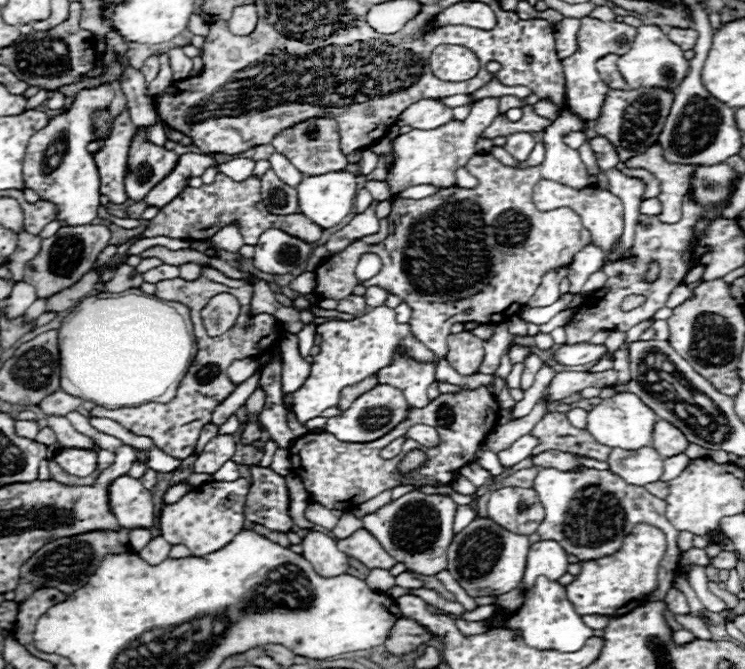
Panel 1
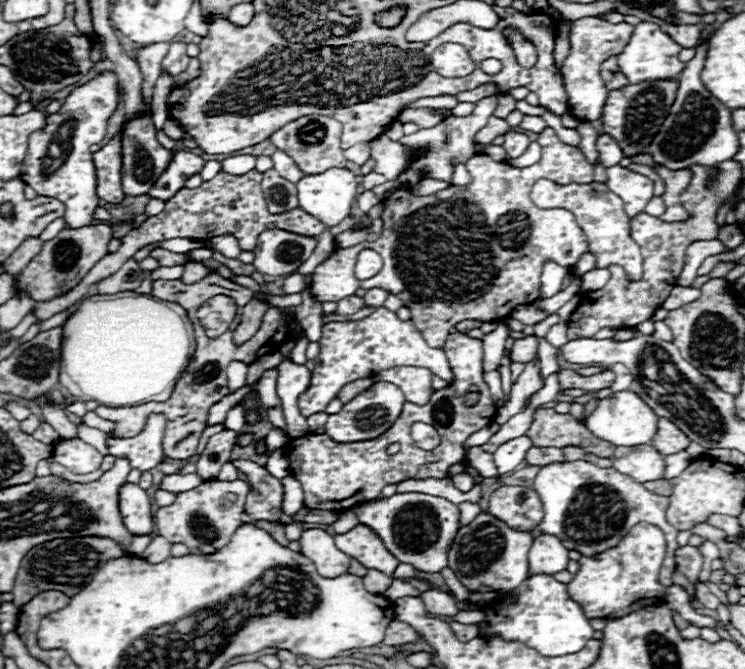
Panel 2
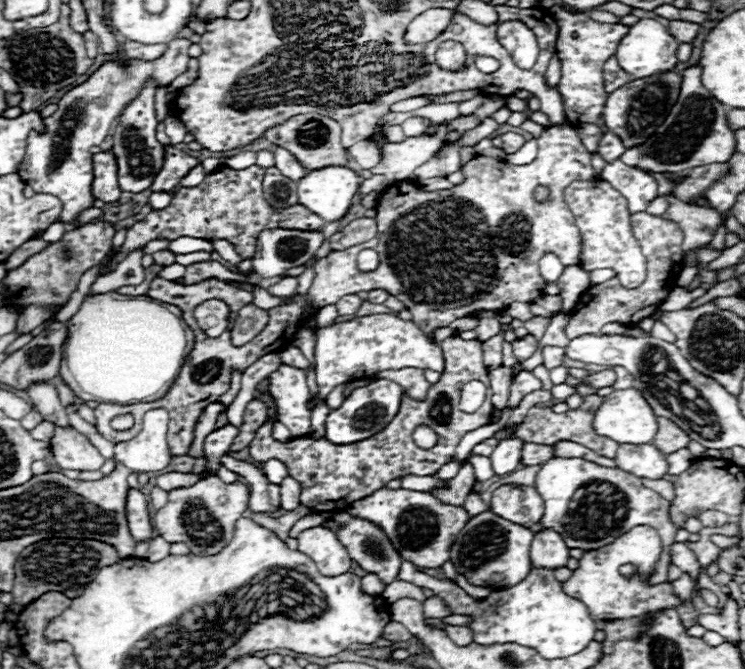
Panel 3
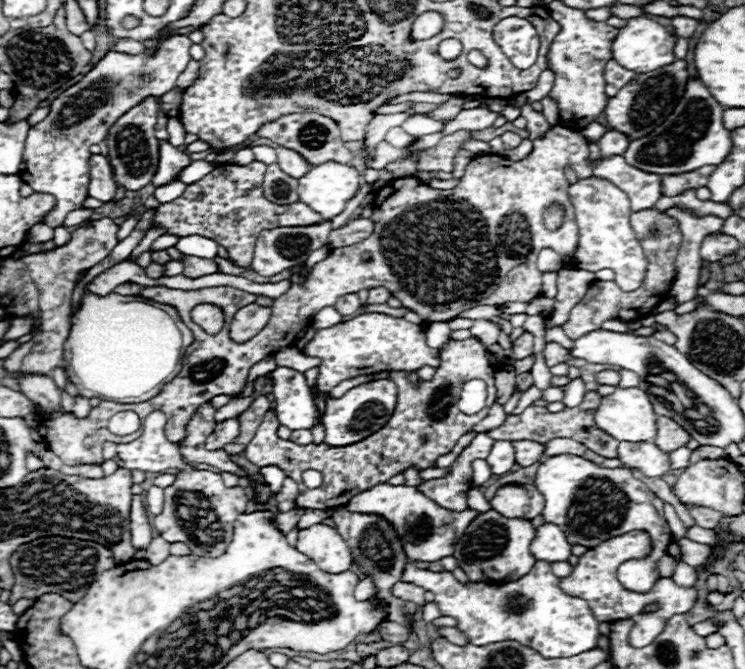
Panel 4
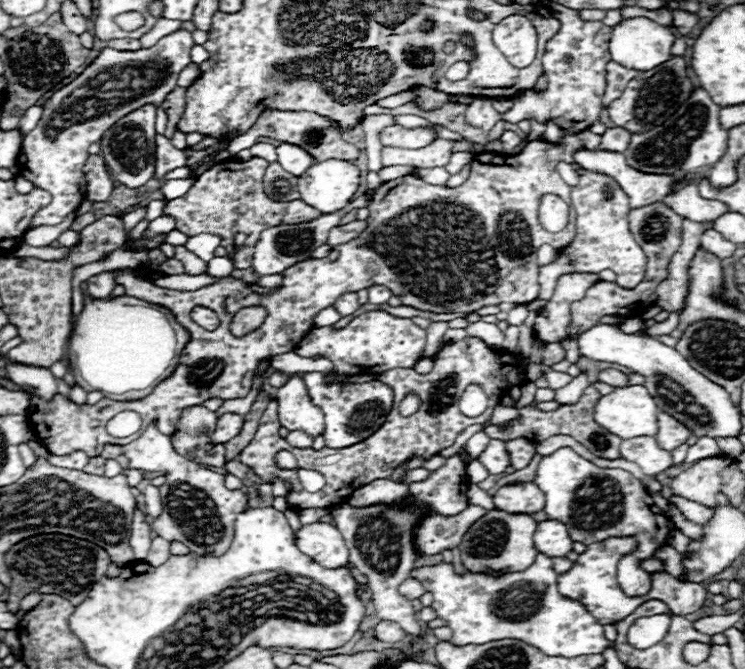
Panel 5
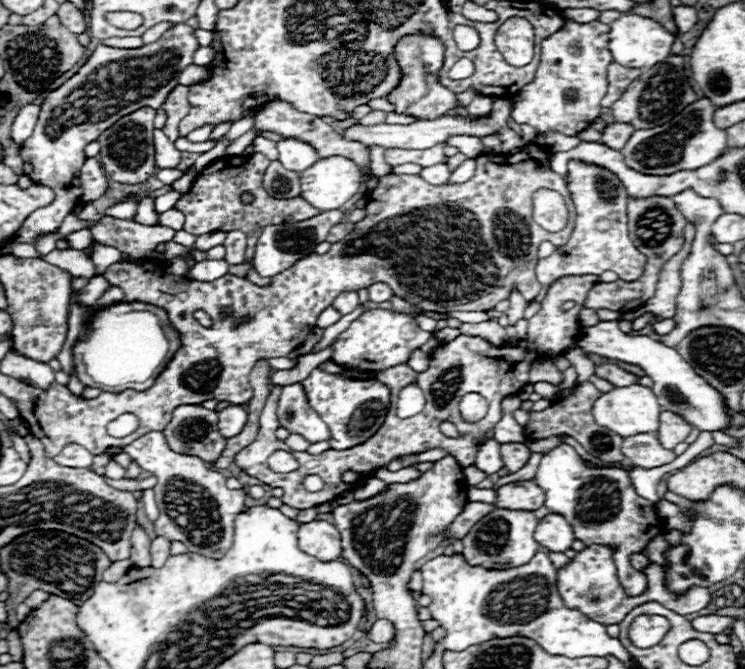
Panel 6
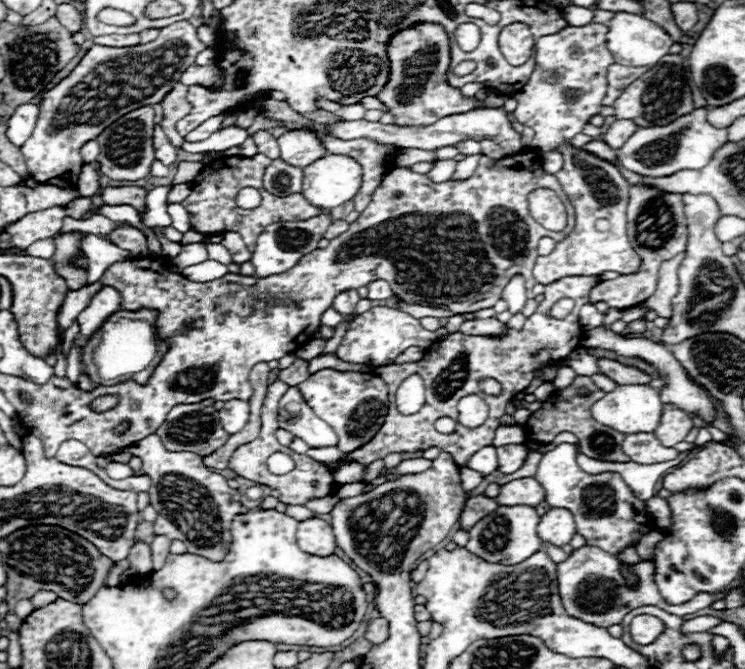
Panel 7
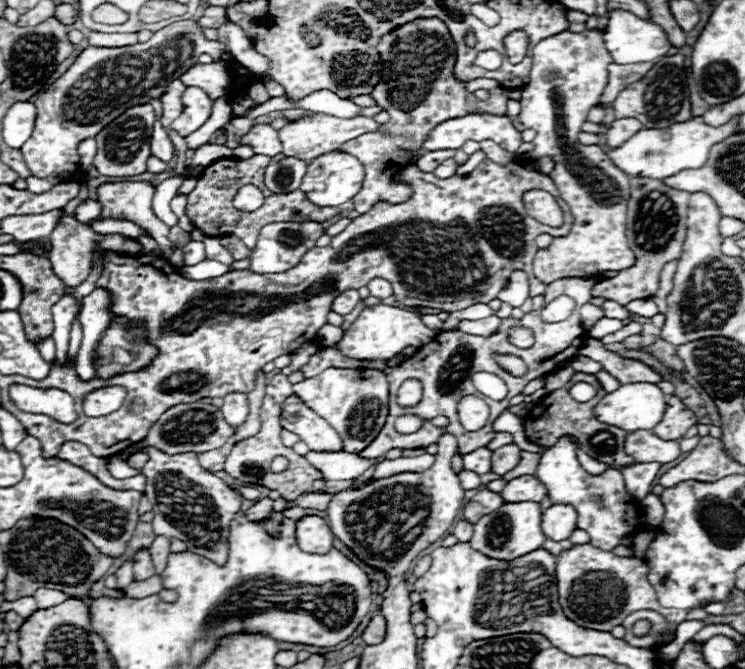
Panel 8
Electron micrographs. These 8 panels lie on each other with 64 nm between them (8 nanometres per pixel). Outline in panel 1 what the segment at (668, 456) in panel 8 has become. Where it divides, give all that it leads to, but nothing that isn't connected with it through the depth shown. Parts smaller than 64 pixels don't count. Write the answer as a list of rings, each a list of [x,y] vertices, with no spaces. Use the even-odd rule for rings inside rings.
[[[614,448],[606,460],[610,464],[610,472],[624,478],[628,484],[646,486],[650,482],[658,482],[664,468],[662,456],[654,452],[654,448],[642,448],[638,452],[626,452],[622,448]]]

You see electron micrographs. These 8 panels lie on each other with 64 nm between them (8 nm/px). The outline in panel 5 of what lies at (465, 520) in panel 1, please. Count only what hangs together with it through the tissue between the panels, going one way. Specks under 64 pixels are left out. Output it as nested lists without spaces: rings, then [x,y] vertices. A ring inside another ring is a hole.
[[[470,484],[468,502],[470,502],[470,504],[478,504],[478,506],[482,506],[484,510],[492,510],[492,508],[494,508],[492,496],[488,496],[488,494],[486,494],[484,490],[480,490],[476,484]]]

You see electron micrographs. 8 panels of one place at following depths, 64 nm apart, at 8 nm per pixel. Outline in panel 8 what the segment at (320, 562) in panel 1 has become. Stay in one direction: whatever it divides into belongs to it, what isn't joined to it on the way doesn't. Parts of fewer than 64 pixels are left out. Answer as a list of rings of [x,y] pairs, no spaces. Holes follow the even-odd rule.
[[[304,516],[296,522],[296,540],[304,552],[326,554],[332,548],[334,536],[328,522],[320,516]]]

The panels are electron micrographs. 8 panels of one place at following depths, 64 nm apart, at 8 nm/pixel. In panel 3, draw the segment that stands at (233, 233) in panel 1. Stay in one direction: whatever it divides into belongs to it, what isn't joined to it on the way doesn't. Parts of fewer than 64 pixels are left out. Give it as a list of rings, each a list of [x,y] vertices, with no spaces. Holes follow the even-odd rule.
[[[214,240],[214,242],[212,242],[212,246],[214,246],[214,250],[216,250],[224,260],[232,262],[234,266],[240,262],[240,256],[236,254],[234,246],[232,246],[228,240],[226,240],[226,242],[224,242],[224,240]]]

